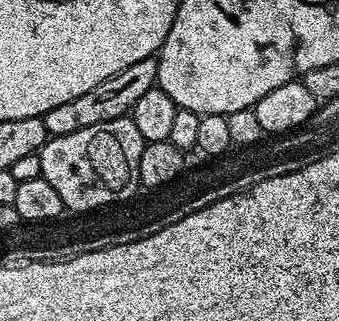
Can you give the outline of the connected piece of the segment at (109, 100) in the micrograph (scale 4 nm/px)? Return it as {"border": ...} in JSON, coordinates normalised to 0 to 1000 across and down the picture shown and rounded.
{"border":[[[445,181],[404,190],[383,202],[383,215],[360,215],[360,227],[301,252],[301,265],[277,265],[265,290],[242,290],[242,302],[218,302],[218,315],[195,315],[189,327],[147,340],[147,352],[124,361],[145,424],[230,414],[230,402],[265,402],[265,389],[301,389],[301,377],[369,368],[386,349],[389,330],[431,293],[431,277],[463,268],[463,259],[463,187]]]}

